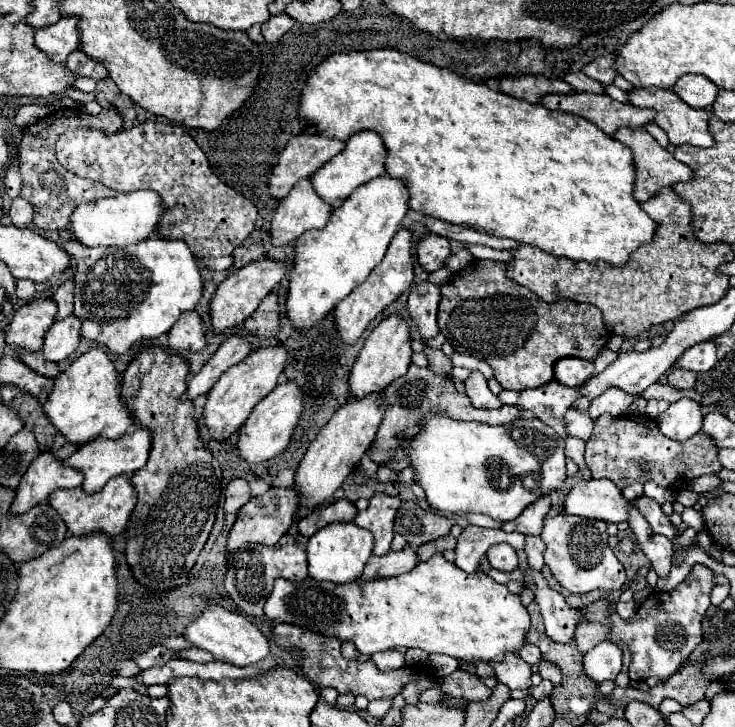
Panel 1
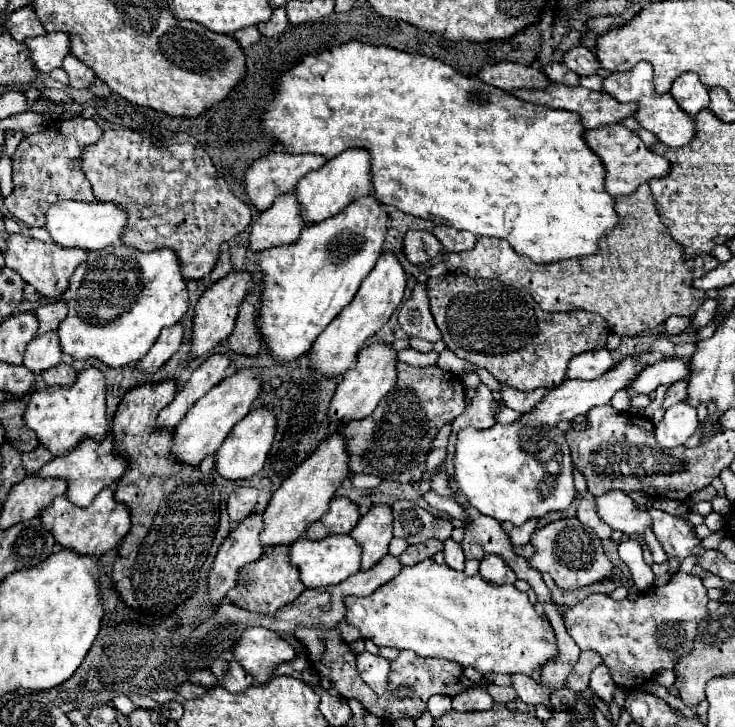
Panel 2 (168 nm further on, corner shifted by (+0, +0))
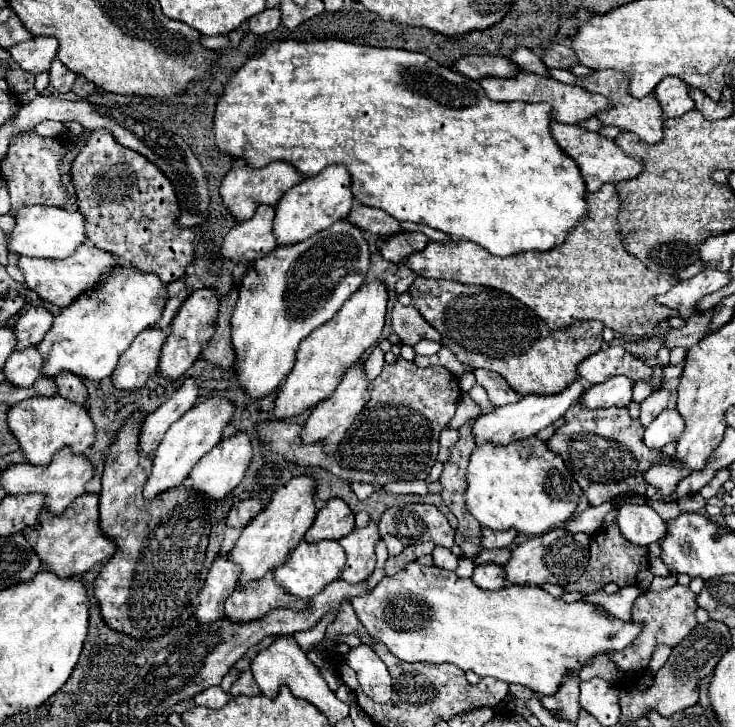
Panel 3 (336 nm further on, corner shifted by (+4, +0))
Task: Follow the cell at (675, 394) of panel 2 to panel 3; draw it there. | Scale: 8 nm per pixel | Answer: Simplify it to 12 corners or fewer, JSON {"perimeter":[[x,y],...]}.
{"perimeter":[[672,390],[650,394],[640,404],[640,422],[648,426],[668,408]]}

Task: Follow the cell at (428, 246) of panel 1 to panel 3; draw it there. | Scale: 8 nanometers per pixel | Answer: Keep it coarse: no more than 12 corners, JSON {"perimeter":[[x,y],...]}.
{"perimeter":[[400,232],[382,238],[378,250],[386,260],[404,264],[424,250],[428,236]]}

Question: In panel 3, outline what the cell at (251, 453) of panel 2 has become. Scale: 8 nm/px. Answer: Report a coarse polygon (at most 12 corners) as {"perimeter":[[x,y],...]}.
{"perimeter":[[246,432],[220,440],[192,468],[192,488],[224,498],[252,462]]}

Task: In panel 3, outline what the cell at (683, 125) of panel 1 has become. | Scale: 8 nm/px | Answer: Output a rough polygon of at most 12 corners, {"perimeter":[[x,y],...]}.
{"perimeter":[[618,70],[580,78],[580,86],[610,100],[602,124],[660,142],[664,114],[652,94],[628,94]]}

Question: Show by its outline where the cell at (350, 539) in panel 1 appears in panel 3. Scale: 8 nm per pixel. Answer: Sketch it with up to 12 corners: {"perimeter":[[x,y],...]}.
{"perimeter":[[302,540],[274,578],[310,600],[338,580],[346,554],[336,540]]}

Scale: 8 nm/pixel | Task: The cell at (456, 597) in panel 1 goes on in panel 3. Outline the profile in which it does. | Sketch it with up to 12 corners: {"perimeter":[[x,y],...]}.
{"perimeter":[[412,562],[350,602],[406,662],[554,694],[642,624]]}

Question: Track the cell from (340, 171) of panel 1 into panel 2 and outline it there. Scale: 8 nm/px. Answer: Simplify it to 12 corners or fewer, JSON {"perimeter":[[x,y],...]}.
{"perimeter":[[342,152],[300,178],[306,226],[372,192],[370,154]]}

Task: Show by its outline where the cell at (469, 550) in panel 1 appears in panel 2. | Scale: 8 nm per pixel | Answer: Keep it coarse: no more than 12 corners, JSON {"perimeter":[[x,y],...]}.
{"perimeter":[[452,538],[444,542],[446,564],[464,570],[464,552]]}

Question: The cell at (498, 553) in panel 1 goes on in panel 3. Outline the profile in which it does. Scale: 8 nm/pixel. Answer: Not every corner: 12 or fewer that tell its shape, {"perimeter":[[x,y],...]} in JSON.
{"perimeter":[[480,564],[472,580],[484,590],[506,584],[502,566]]}

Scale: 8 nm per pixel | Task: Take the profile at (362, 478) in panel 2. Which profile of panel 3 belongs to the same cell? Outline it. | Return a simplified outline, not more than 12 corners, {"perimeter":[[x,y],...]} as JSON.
{"perimeter":[[352,482],[352,492],[360,500],[370,498],[376,490],[366,482]]}

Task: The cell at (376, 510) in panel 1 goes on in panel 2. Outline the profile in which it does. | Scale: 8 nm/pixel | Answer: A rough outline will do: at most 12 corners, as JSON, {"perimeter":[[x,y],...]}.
{"perimeter":[[378,504],[350,536],[362,546],[360,570],[388,554],[392,508]]}

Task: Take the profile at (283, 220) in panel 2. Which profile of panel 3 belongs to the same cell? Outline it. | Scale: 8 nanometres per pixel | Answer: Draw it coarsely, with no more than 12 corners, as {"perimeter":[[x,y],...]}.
{"perimeter":[[274,206],[236,224],[220,254],[248,262],[270,254]]}

